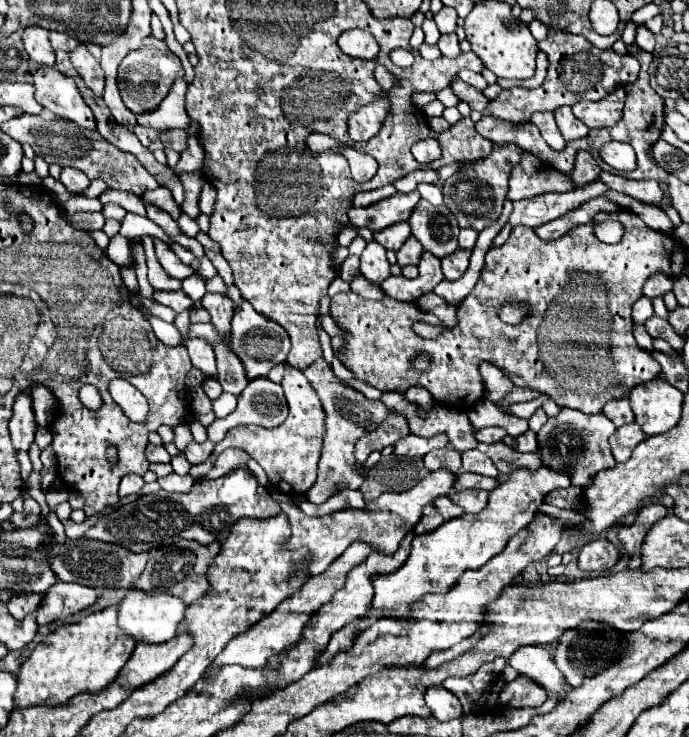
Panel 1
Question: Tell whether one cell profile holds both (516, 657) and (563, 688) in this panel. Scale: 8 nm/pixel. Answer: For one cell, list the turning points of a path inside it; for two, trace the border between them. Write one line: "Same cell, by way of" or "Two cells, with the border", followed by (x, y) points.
Same cell, by way of (541, 668)

